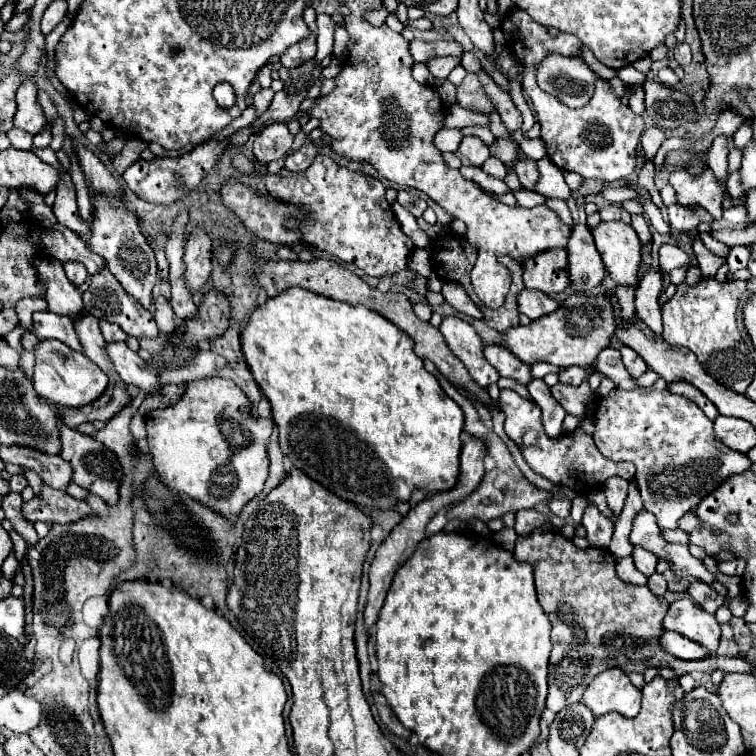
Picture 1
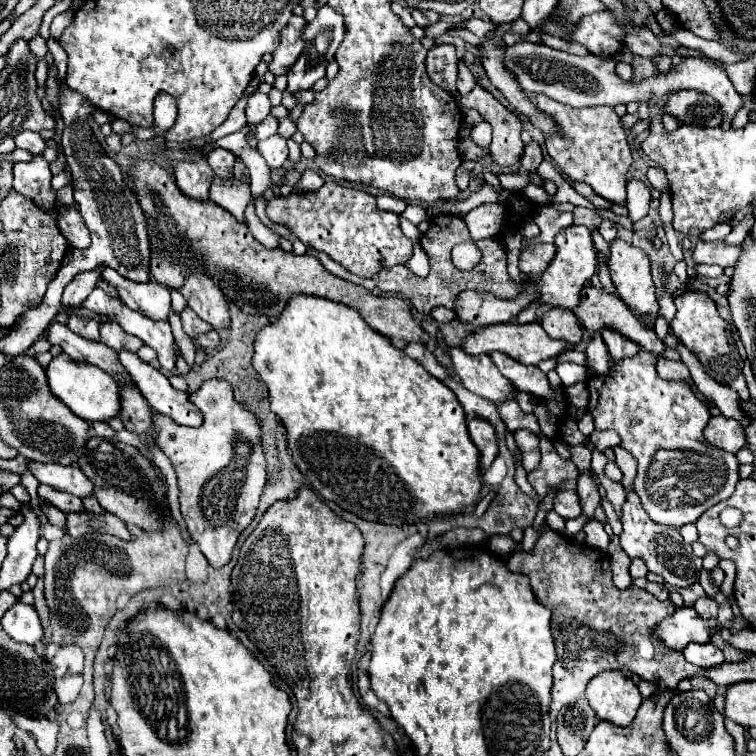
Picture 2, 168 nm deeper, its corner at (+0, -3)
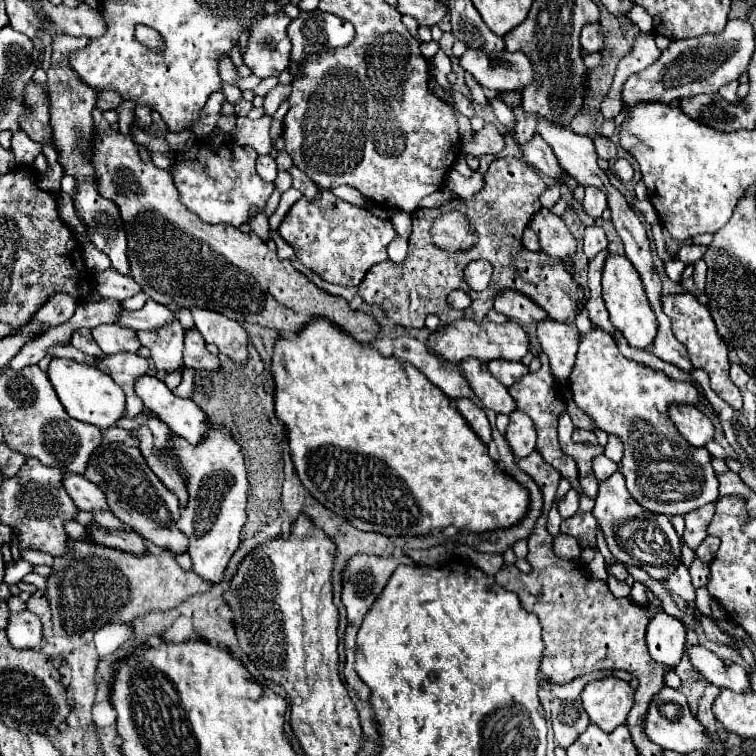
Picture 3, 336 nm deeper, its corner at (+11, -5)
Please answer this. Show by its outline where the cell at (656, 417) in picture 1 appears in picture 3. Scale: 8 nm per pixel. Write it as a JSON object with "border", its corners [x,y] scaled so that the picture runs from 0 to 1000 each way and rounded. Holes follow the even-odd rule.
{"border":[[[783,434],[770,444],[754,513],[759,532],[786,553],[794,569],[820,577],[825,587],[820,624],[828,632],[831,651],[847,669],[868,680],[905,683],[950,661],[950,635],[937,595],[913,590],[881,548],[889,532],[923,532],[915,508],[889,503],[878,492],[825,474],[804,439]]]}

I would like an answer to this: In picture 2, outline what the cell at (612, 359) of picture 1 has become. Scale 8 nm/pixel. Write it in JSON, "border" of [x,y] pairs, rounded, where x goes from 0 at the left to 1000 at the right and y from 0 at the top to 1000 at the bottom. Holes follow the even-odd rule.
{"border":[[[750,463],[745,471],[737,471],[737,479],[761,479],[766,484],[776,484],[776,468],[771,463]]]}

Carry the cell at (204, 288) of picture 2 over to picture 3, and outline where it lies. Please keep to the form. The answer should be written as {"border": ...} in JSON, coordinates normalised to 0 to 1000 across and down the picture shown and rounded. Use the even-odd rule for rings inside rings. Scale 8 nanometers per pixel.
{"border":[[[254,407],[254,418],[259,423],[259,434],[272,452],[288,458],[291,468],[302,471],[312,481],[325,481],[331,476],[328,468],[328,439],[312,423],[299,421],[296,415]]]}

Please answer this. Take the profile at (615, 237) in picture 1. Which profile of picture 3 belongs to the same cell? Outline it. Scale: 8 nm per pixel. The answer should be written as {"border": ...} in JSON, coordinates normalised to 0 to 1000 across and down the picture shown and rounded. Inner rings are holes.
{"border":[[[804,339],[799,362],[796,362],[796,381],[799,381],[796,386],[799,399],[807,413],[807,423],[812,434],[831,450],[836,460],[857,463],[862,458],[862,450],[868,447],[870,423],[860,407],[852,378],[847,376],[847,362],[841,360],[841,354],[836,354],[836,347],[828,339]]]}

